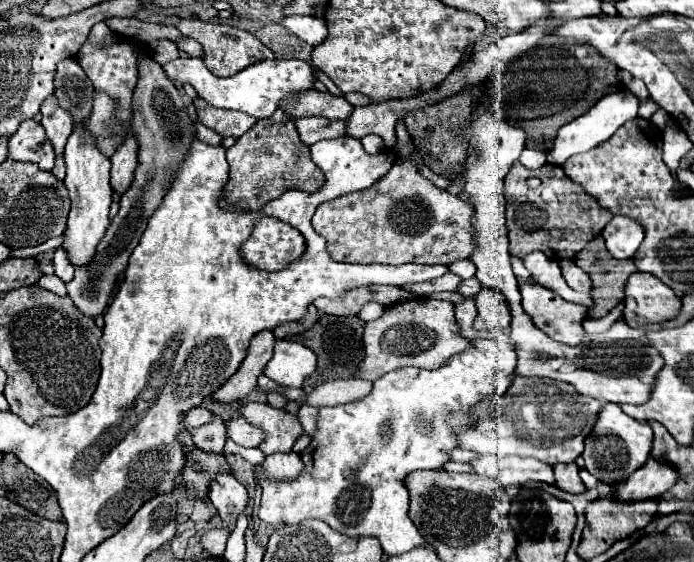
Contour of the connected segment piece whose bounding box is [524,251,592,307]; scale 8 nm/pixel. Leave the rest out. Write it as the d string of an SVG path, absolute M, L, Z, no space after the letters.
M532 251L526 259L524 259L524 267L530 271L532 279L544 287L548 287L550 291L558 293L562 299L570 301L570 303L578 303L578 305L592 305L592 297L590 293L576 293L574 289L570 289L562 277L562 273L558 271L558 263L548 259L542 251Z

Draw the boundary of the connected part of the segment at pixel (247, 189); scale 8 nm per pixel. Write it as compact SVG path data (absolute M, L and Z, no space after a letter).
M276 109L272 117L260 119L250 131L246 131L246 135L226 151L226 159L230 165L230 181L226 183L228 193L222 195L222 205L226 209L254 211L288 189L318 191L324 179L322 171L318 171L310 159L308 145L300 141L294 121L290 121L282 109Z

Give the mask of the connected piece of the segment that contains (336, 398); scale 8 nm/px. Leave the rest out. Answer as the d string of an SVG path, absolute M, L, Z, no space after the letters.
M338 379L338 381L324 381L322 385L314 387L302 403L312 407L328 407L328 405L342 405L348 401L358 401L372 391L370 381L362 379Z

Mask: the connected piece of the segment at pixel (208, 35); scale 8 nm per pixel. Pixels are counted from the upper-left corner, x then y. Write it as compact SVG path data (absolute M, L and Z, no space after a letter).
M190 17L190 19L180 19L174 27L182 35L192 37L202 45L202 49L204 49L202 61L208 67L208 71L212 71L216 77L230 77L230 75L242 71L244 67L248 67L248 65L252 65L256 61L274 57L274 53L264 43L260 43L254 33L224 25L224 23L206 23L202 19L198 19L198 17Z

